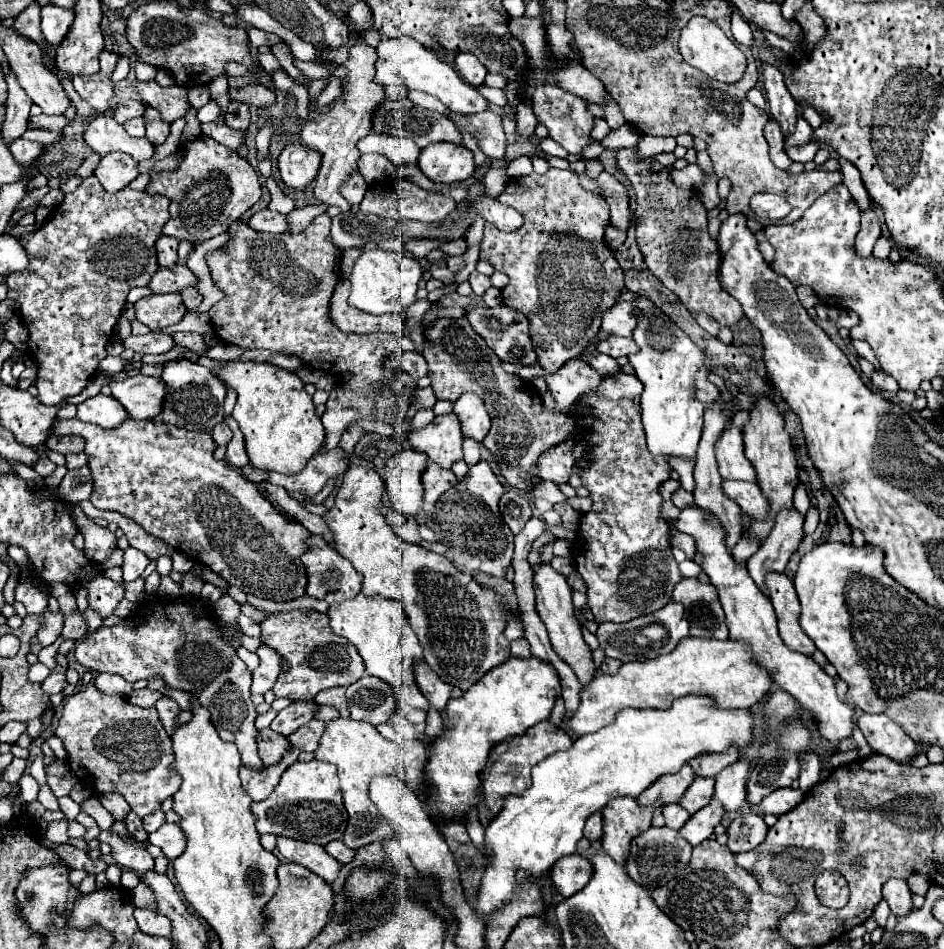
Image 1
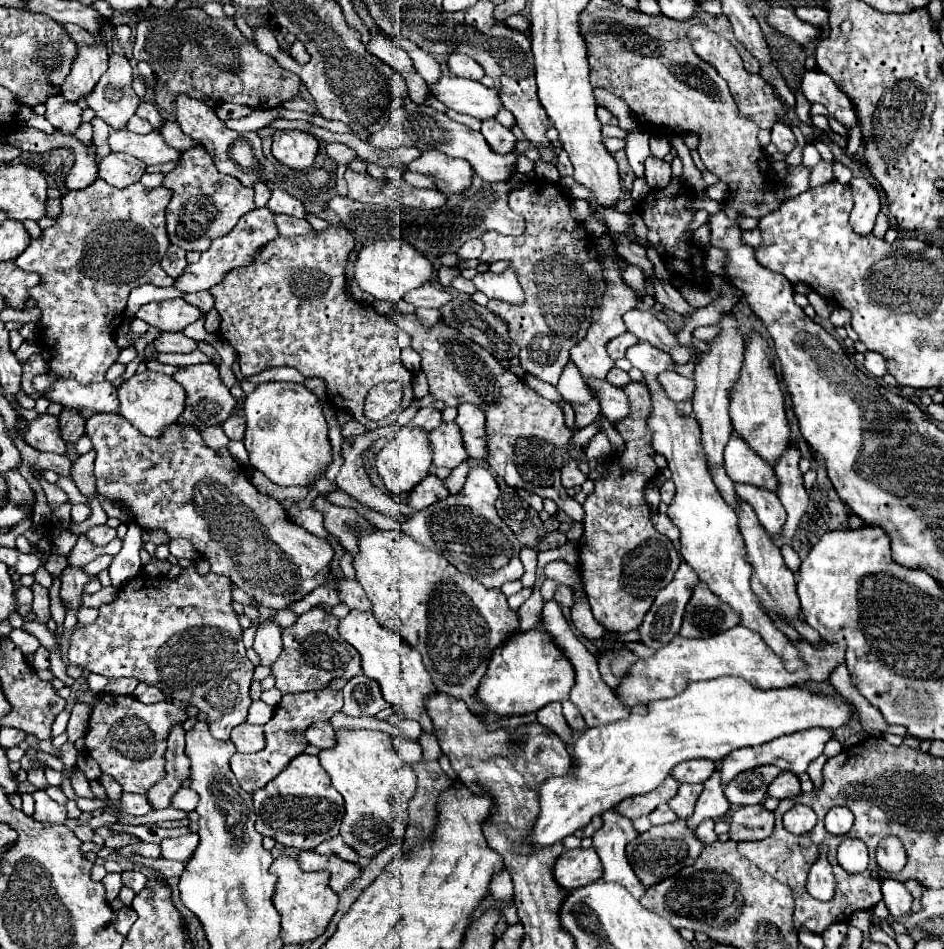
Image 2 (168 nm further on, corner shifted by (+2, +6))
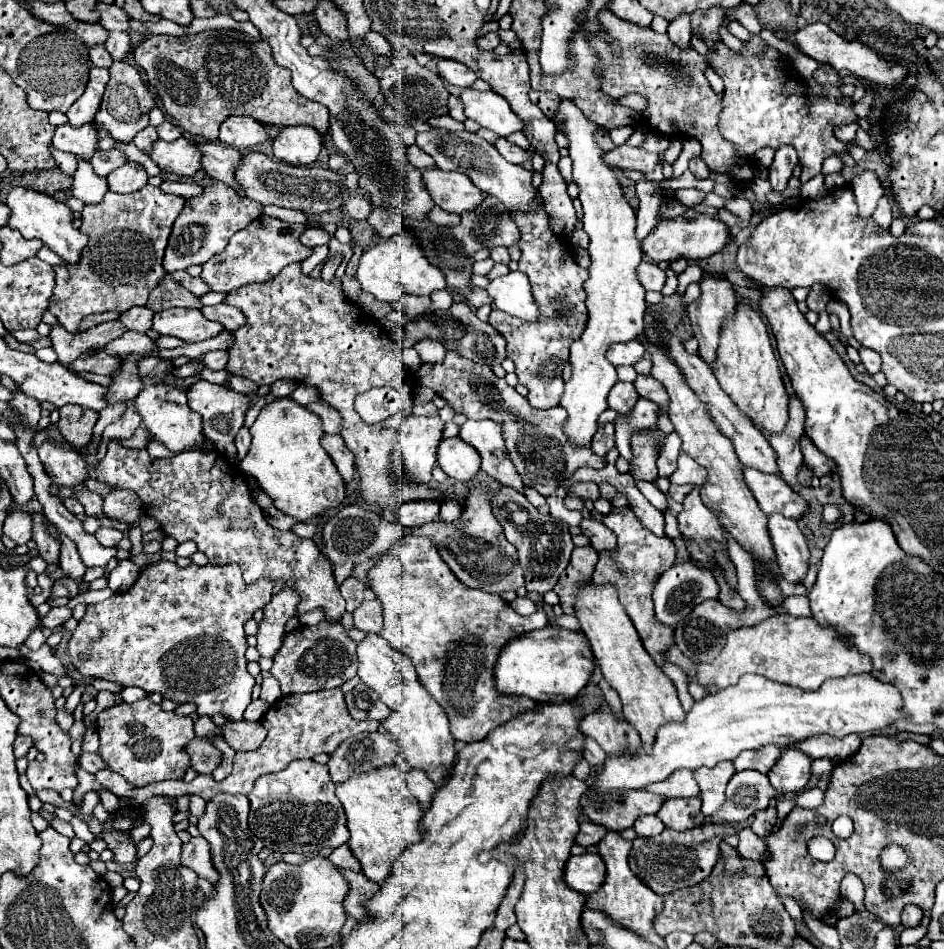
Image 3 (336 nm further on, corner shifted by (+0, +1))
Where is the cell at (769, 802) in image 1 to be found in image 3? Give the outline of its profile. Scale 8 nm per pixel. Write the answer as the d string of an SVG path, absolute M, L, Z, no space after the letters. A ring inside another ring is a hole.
M789 748L779 756L767 776L777 792L797 794L811 778L811 758L797 748Z

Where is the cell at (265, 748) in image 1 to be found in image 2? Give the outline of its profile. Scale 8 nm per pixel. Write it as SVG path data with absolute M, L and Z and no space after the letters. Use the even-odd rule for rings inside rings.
M243 723L241 727L235 727L231 731L231 741L235 743L239 753L257 753L257 751L261 751L261 747L265 747L263 727Z

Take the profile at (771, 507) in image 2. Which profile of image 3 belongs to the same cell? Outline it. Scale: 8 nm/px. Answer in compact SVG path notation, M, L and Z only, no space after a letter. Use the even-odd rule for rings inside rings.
M771 514L769 534L773 540L781 576L791 584L803 582L809 568L809 548L797 522L779 514Z

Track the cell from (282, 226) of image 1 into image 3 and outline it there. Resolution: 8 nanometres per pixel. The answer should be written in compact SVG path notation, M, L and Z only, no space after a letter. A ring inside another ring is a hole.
M307 228L301 236L303 244L307 244L309 248L315 248L315 246L321 246L321 244L329 244L331 240L331 234L321 230L321 228Z

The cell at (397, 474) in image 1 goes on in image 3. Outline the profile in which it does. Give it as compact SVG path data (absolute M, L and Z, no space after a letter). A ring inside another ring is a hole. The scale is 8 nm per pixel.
M415 416L403 418L395 432L395 442L402 452L404 469L415 482L431 482L431 470L437 462L437 446L443 438L445 422L435 416Z

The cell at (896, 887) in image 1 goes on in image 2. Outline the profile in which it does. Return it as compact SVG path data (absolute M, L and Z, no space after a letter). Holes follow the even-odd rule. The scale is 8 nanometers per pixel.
M883 879L881 889L883 889L883 901L893 917L901 917L901 915L907 915L911 911L913 897L901 881Z

